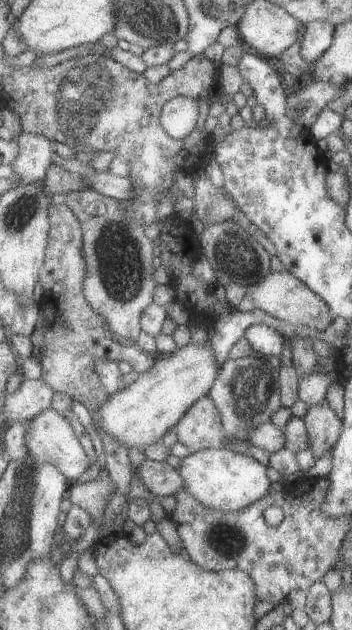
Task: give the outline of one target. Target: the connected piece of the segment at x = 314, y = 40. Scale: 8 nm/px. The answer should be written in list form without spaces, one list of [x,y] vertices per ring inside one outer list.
[[[313,20],[304,26],[303,42],[299,54],[305,62],[314,63],[322,52],[331,44],[334,33],[333,24],[325,20]]]

